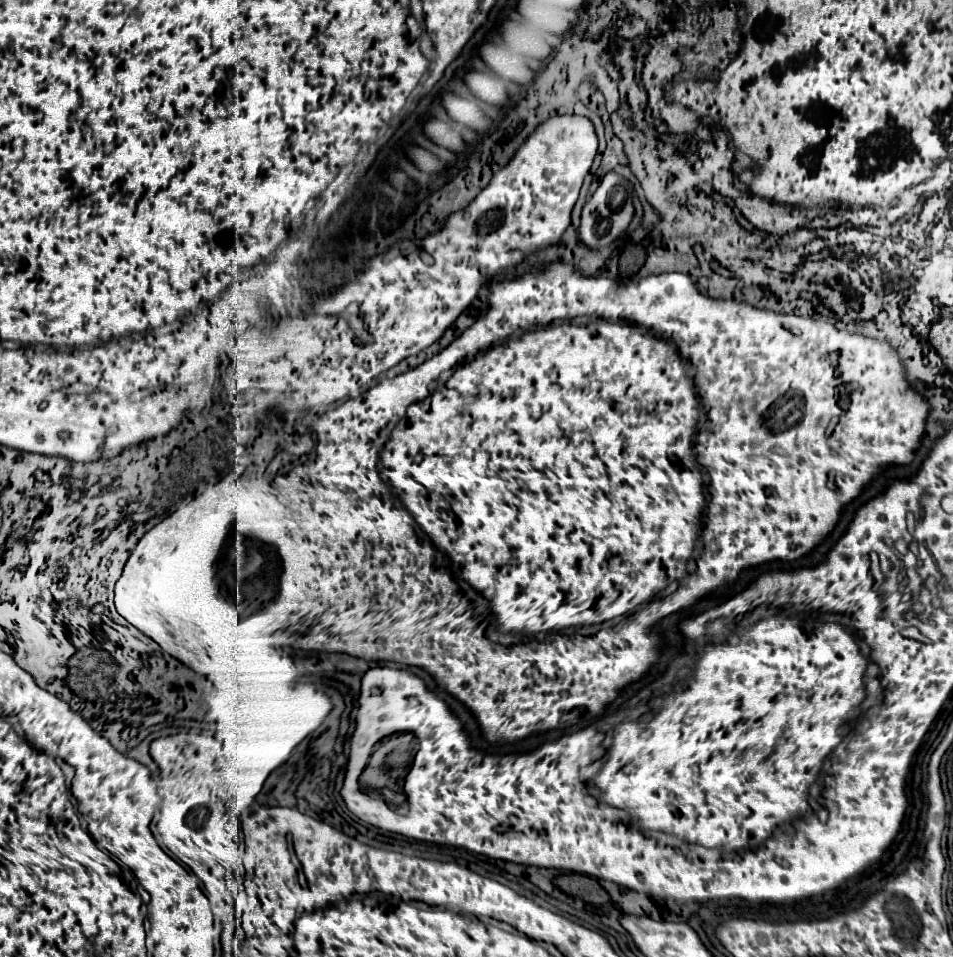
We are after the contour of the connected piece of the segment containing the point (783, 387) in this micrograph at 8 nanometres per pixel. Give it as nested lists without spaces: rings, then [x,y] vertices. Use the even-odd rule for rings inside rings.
[[[551,264],[551,266],[547,266],[547,268],[545,268],[545,270],[533,270],[533,272],[529,272],[529,274],[523,274],[523,276],[519,276],[519,277],[516,277],[516,278],[514,278],[514,279],[512,279],[512,280],[509,280],[509,281],[507,281],[507,280],[503,280],[503,279],[501,279],[501,280],[500,280],[500,279],[499,279],[499,280],[493,280],[493,281],[491,281],[491,282],[490,282],[490,283],[489,283],[489,284],[488,284],[488,287],[489,287],[489,289],[490,289],[490,294],[489,294],[489,312],[487,312],[487,314],[485,314],[485,316],[483,316],[483,318],[479,318],[479,320],[477,320],[477,322],[475,322],[475,324],[473,324],[473,326],[471,326],[471,328],[467,328],[467,330],[465,330],[465,332],[463,332],[463,334],[461,334],[461,336],[459,336],[459,338],[457,338],[457,340],[453,340],[453,342],[451,342],[451,344],[449,344],[449,346],[447,346],[447,348],[445,348],[445,350],[441,350],[441,352],[439,352],[439,354],[435,354],[435,356],[433,356],[433,358],[429,358],[429,360],[427,360],[427,362],[423,362],[423,364],[421,364],[421,366],[417,366],[417,368],[415,368],[415,370],[411,370],[411,372],[405,372],[405,374],[399,374],[399,376],[395,376],[395,378],[391,378],[391,380],[383,380],[383,382],[379,382],[379,384],[377,384],[377,386],[373,386],[373,388],[369,388],[369,390],[367,390],[367,392],[365,392],[365,394],[361,394],[361,396],[357,396],[357,398],[353,398],[353,400],[347,400],[347,402],[345,402],[345,404],[341,404],[341,406],[337,406],[337,408],[335,408],[335,410],[331,410],[331,412],[327,412],[327,414],[323,414],[323,416],[321,416],[321,418],[319,418],[319,420],[315,420],[315,422],[313,422],[313,424],[311,424],[311,428],[309,428],[309,432],[307,432],[307,434],[305,434],[305,436],[303,436],[303,440],[299,440],[299,442],[297,442],[297,444],[293,444],[293,446],[289,446],[289,448],[285,448],[285,450],[283,450],[283,452],[279,452],[279,454],[277,454],[277,456],[275,456],[275,458],[273,458],[273,462],[271,462],[271,464],[269,464],[269,466],[267,466],[267,468],[283,468],[283,472],[289,472],[289,470],[285,470],[285,468],[301,468],[301,476],[307,476],[307,486],[305,486],[305,482],[303,482],[303,480],[297,480],[297,482],[295,482],[295,484],[299,484],[299,488],[305,488],[305,500],[309,500],[309,502],[319,502],[319,504],[317,504],[317,506],[315,506],[315,508],[313,508],[313,538],[311,538],[311,540],[309,540],[309,542],[311,542],[311,544],[313,544],[313,546],[327,546],[327,548],[329,548],[329,552],[331,552],[331,560],[329,560],[329,562],[327,562],[327,564],[325,564],[325,566],[323,566],[323,574],[319,574],[319,576],[317,576],[317,594],[315,594],[315,596],[317,596],[317,598],[315,598],[315,600],[311,600],[311,610],[309,610],[309,614],[307,614],[307,618],[305,618],[305,620],[299,620],[299,622],[295,622],[295,636],[293,636],[293,648],[303,648],[303,650],[325,650],[325,652],[345,652],[345,654],[351,654],[351,656],[359,656],[359,658],[365,658],[365,660],[391,660],[391,662],[397,662],[397,664],[407,664],[407,666],[421,666],[421,668],[425,668],[425,670],[427,670],[427,672],[429,672],[429,674],[433,674],[433,676],[435,676],[435,680],[437,680],[437,684],[439,684],[439,686],[441,686],[441,688],[445,688],[445,690],[447,690],[447,692],[451,692],[451,694],[453,694],[453,696],[455,696],[455,698],[459,698],[459,700],[461,700],[461,702],[465,702],[465,706],[467,706],[467,708],[471,708],[471,710],[473,710],[473,712],[475,712],[475,716],[477,716],[477,718],[479,718],[479,724],[481,724],[481,732],[483,732],[483,736],[485,736],[485,738],[487,738],[487,740],[489,740],[489,742],[503,742],[503,740],[519,740],[519,738],[525,738],[525,736],[529,736],[529,734],[533,734],[533,732],[539,732],[539,730],[553,730],[553,728],[557,728],[557,726],[559,726],[559,722],[561,722],[561,716],[563,716],[563,714],[565,714],[565,712],[569,712],[569,710],[573,710],[573,708],[577,708],[577,706],[583,706],[583,708],[587,708],[587,712],[591,712],[591,716],[597,716],[597,714],[601,714],[601,712],[603,712],[603,708],[605,708],[605,706],[607,706],[607,704],[609,704],[609,702],[611,702],[611,700],[613,700],[613,698],[615,698],[615,696],[617,696],[617,694],[619,694],[619,692],[621,692],[621,690],[623,690],[623,688],[625,688],[625,686],[627,686],[627,684],[631,684],[631,682],[635,682],[635,680],[639,680],[639,678],[641,678],[641,676],[643,676],[643,674],[645,674],[645,672],[647,672],[647,666],[651,666],[651,664],[653,664],[653,662],[655,662],[655,660],[657,660],[657,650],[659,650],[659,644],[661,644],[661,640],[659,640],[659,634],[655,634],[655,632],[651,632],[651,630],[653,630],[653,626],[655,626],[655,624],[657,624],[657,620],[661,620],[661,618],[665,618],[665,616],[667,616],[667,614],[671,614],[671,612],[675,612],[675,610],[681,610],[681,608],[687,608],[687,606],[691,606],[691,604],[693,604],[693,602],[697,602],[697,600],[699,600],[699,598],[701,598],[701,596],[705,596],[705,594],[715,594],[715,592],[719,592],[719,590],[723,590],[723,588],[725,588],[725,586],[727,586],[727,584],[729,584],[729,582],[735,582],[735,580],[737,580],[737,576],[739,576],[739,572],[741,572],[741,570],[743,570],[743,568],[749,568],[749,566],[757,566],[757,564],[763,564],[763,562],[771,562],[771,560],[797,560],[797,558],[801,558],[801,556],[805,556],[805,554],[807,554],[807,552],[809,552],[809,550],[811,550],[811,548],[815,548],[815,546],[817,546],[817,544],[819,544],[819,542],[821,542],[821,540],[823,540],[823,538],[825,538],[825,536],[827,536],[827,534],[829,534],[829,532],[831,532],[831,530],[833,530],[833,526],[835,526],[835,522],[837,522],[837,520],[839,520],[839,510],[841,510],[841,504],[847,504],[847,502],[851,502],[851,500],[853,500],[853,498],[857,498],[857,496],[859,496],[859,492],[861,492],[861,490],[863,490],[863,486],[865,486],[865,484],[867,484],[867,482],[869,482],[869,480],[871,480],[871,478],[873,478],[873,476],[875,476],[875,474],[877,474],[877,472],[879,472],[879,470],[881,470],[881,468],[883,468],[883,466],[889,466],[889,464],[909,464],[909,462],[911,462],[911,458],[913,458],[913,450],[915,450],[915,448],[917,448],[917,446],[919,446],[919,440],[921,440],[921,436],[923,436],[923,432],[925,432],[925,420],[927,420],[927,410],[929,410],[929,406],[927,406],[927,404],[925,404],[925,402],[923,402],[923,398],[921,398],[921,396],[919,396],[919,394],[917,394],[917,392],[915,392],[915,390],[913,390],[913,388],[911,388],[911,384],[909,384],[909,382],[907,382],[907,378],[905,378],[905,368],[903,368],[903,364],[901,364],[901,360],[899,360],[899,356],[897,356],[897,354],[895,354],[895,350],[893,350],[893,348],[889,348],[889,344],[887,344],[887,342],[879,342],[879,340],[873,340],[873,338],[865,338],[865,336],[859,336],[859,334],[849,334],[849,332],[845,332],[845,330],[837,330],[837,328],[835,328],[835,326],[833,326],[833,324],[829,324],[829,322],[821,322],[821,320],[809,320],[809,318],[797,318],[797,316],[783,316],[783,314],[777,314],[777,312],[769,312],[769,310],[759,310],[759,308],[753,308],[753,306],[749,306],[749,304],[745,304],[745,302],[735,302],[735,300],[721,300],[721,302],[719,302],[719,300],[711,300],[711,298],[707,298],[707,296],[703,296],[703,294],[701,294],[701,292],[699,292],[699,290],[697,290],[697,286],[695,286],[695,284],[693,284],[693,282],[691,282],[691,280],[689,280],[689,278],[687,278],[687,276],[685,276],[685,274],[679,274],[679,272],[673,272],[673,274],[659,274],[659,276],[649,276],[649,278],[643,278],[643,279],[639,279],[639,278],[632,278],[632,279],[631,279],[631,280],[628,280],[628,281],[627,281],[627,282],[621,282],[621,280],[615,280],[615,279],[609,279],[609,278],[585,278],[585,276],[581,276],[581,274],[579,274],[579,272],[577,272],[577,270],[575,270],[575,268],[573,268],[573,266],[563,266],[563,264]],[[577,316],[597,316],[597,318],[605,318],[605,320],[597,320],[597,322],[593,322],[593,324],[581,324],[581,326],[579,326],[579,324],[569,324],[569,322],[567,322],[567,324],[557,324],[557,322],[563,322],[563,320],[573,320],[573,318],[577,318]],[[667,340],[671,340],[671,342],[675,342],[675,344],[677,344],[677,348],[679,348],[679,352],[681,352],[681,356],[683,356],[683,358],[687,358],[687,360],[689,360],[689,362],[691,362],[691,366],[693,366],[693,368],[695,368],[695,375],[694,375],[694,378],[695,378],[695,381],[696,381],[696,390],[697,390],[697,393],[698,393],[698,394],[699,394],[699,397],[700,397],[700,403],[701,403],[701,406],[703,406],[703,408],[705,408],[705,411],[704,411],[704,410],[703,410],[703,409],[702,409],[702,410],[701,410],[701,412],[700,412],[700,416],[699,416],[699,410],[697,410],[697,394],[695,394],[695,390],[693,390],[693,382],[691,382],[691,380],[689,380],[689,378],[687,378],[687,374],[685,374],[685,370],[683,370],[683,360],[681,360],[681,356],[679,356],[679,352],[677,352],[677,348],[675,348],[675,346],[673,346],[673,344],[669,344],[669,342],[667,342]],[[443,376],[445,376],[445,378],[449,378],[449,376],[451,376],[451,378],[449,378],[449,380],[447,380],[447,382],[443,382],[443,384],[441,384],[441,386],[439,386],[439,388],[437,388],[437,390],[435,390],[435,392],[433,392],[433,394],[431,394],[431,390],[433,390],[433,388],[435,388],[435,384],[437,384],[437,382],[439,382],[439,378],[443,378]],[[704,412],[707,412],[707,416],[709,416],[709,424],[713,424],[713,432],[710,432],[710,431],[709,431],[709,430],[708,430],[708,429],[706,429],[706,428],[705,428],[705,426],[704,426],[704,424],[705,424],[705,422],[706,422],[706,421],[707,421],[707,417],[706,417],[706,413],[704,413]],[[697,416],[699,416],[699,420],[698,420],[698,427],[699,427],[699,429],[700,429],[700,430],[701,430],[701,429],[702,429],[702,428],[703,428],[703,429],[704,429],[704,428],[705,428],[705,436],[697,436],[697,444],[695,444],[695,445],[694,445],[694,446],[693,446],[693,449],[694,449],[694,452],[696,452],[696,453],[697,453],[697,460],[699,460],[699,464],[701,464],[701,466],[703,466],[703,468],[702,468],[702,469],[701,469],[701,472],[702,472],[702,479],[703,479],[703,480],[701,480],[701,474],[699,474],[699,470],[697,470],[697,460],[695,460],[695,456],[693,456],[693,452],[691,452],[691,444],[693,444],[693,442],[691,442],[691,438],[693,438],[693,432],[695,432],[695,428],[697,428]],[[753,432],[759,432],[759,434],[761,434],[761,436],[759,436],[759,438],[763,438],[763,440],[757,440],[757,442],[759,442],[759,444],[753,444],[753,436],[751,436],[751,434],[753,434]],[[745,468],[773,468],[773,470],[775,470],[775,468],[777,468],[777,470],[779,470],[779,472],[767,472],[767,478],[769,478],[769,480],[771,480],[771,482],[773,482],[773,484],[769,484],[769,488],[767,488],[767,489],[773,489],[773,490],[772,490],[772,491],[773,491],[773,492],[774,492],[774,494],[775,494],[775,497],[774,497],[774,495],[773,495],[773,494],[770,494],[770,495],[769,495],[769,496],[767,496],[767,494],[765,494],[765,488],[763,488],[763,486],[761,486],[761,484],[759,484],[759,482],[757,482],[757,478],[755,478],[755,480],[747,480],[747,476],[745,476],[745,474],[747,474],[747,472],[745,472]],[[828,475],[834,475],[834,476],[835,476],[835,488],[833,488],[833,484],[831,484],[831,488],[829,488],[829,484],[827,484],[827,483],[828,483],[828,479],[829,479],[829,478],[828,478]],[[381,478],[383,478],[383,480],[385,480],[385,484],[387,484],[387,482],[393,482],[393,484],[391,484],[391,486],[393,486],[393,488],[395,488],[395,492],[397,492],[397,494],[399,494],[399,496],[401,496],[401,498],[403,498],[403,502],[405,502],[405,506],[407,506],[407,508],[409,508],[409,510],[405,510],[405,508],[403,508],[403,506],[395,506],[395,502],[393,502],[393,500],[391,500],[391,496],[389,496],[389,494],[391,494],[391,492],[389,492],[389,488],[385,488],[385,484],[381,484]],[[703,483],[704,483],[704,485],[705,485],[705,486],[706,486],[706,489],[707,489],[707,491],[708,491],[708,493],[709,493],[709,518],[707,518],[707,526],[705,526],[705,528],[703,528],[703,536],[701,536],[701,542],[703,542],[703,546],[701,546],[701,552],[699,552],[699,558],[697,558],[697,568],[695,568],[695,572],[693,572],[693,574],[687,574],[687,576],[685,576],[685,578],[683,578],[683,580],[681,580],[681,584],[679,584],[679,586],[677,586],[677,590],[675,590],[675,592],[673,592],[673,594],[669,594],[669,596],[657,596],[657,594],[659,594],[659,592],[661,592],[661,590],[665,590],[665,588],[667,588],[667,586],[669,586],[669,582],[671,582],[671,580],[679,580],[679,578],[681,578],[681,576],[683,576],[683,574],[685,574],[685,562],[687,562],[687,560],[689,560],[689,558],[691,558],[691,552],[693,552],[693,548],[695,548],[695,540],[697,540],[697,536],[699,536],[699,528],[701,528],[701,520],[699,520],[699,516],[701,516],[701,512],[703,512],[703,504],[705,504],[705,496],[703,496]],[[795,492],[807,492],[807,494],[813,494],[813,496],[809,496],[809,504],[807,504],[807,506],[803,506],[803,508],[805,508],[805,510],[803,510],[803,512],[805,512],[805,514],[803,514],[803,518],[795,518],[795,514],[793,514],[793,518],[791,518],[791,514],[789,514],[789,516],[777,516],[777,514],[775,514],[775,510],[777,510],[777,508],[779,508],[779,510],[781,510],[781,500],[791,500],[791,502],[793,502],[793,498],[795,498],[795,500],[797,500],[797,494],[795,494]],[[409,512],[411,512],[411,516],[413,516],[413,518],[415,518],[415,522],[417,522],[417,524],[419,524],[419,528],[421,528],[421,530],[423,530],[423,532],[425,532],[425,534],[427,534],[427,536],[431,536],[431,540],[433,540],[433,542],[435,542],[435,544],[433,544],[433,542],[431,542],[431,540],[429,540],[429,538],[427,538],[427,536],[425,536],[425,534],[421,534],[421,532],[419,532],[419,528],[417,528],[417,524],[413,524],[413,518],[409,518]],[[435,546],[437,546],[437,548],[439,548],[439,550],[441,550],[441,552],[445,552],[445,554],[447,554],[447,556],[449,556],[449,560],[453,560],[453,566],[451,566],[451,568],[453,568],[453,574],[455,574],[455,576],[457,576],[457,578],[463,578],[463,580],[467,580],[467,582],[469,582],[469,584],[471,584],[471,586],[473,586],[473,588],[475,588],[475,590],[477,590],[477,592],[476,592],[476,591],[475,591],[475,590],[472,590],[472,589],[471,589],[471,588],[470,588],[470,587],[466,587],[466,586],[468,586],[468,585],[464,585],[464,586],[462,586],[462,585],[463,585],[463,584],[465,584],[465,583],[462,583],[462,582],[459,582],[459,580],[456,580],[456,579],[455,579],[455,578],[454,578],[454,576],[453,576],[453,574],[451,574],[451,568],[449,568],[449,566],[447,566],[447,564],[445,564],[445,556],[443,556],[443,554],[441,554],[441,552],[439,552],[439,550],[437,550],[437,548],[435,548]],[[478,592],[481,592],[481,594],[483,594],[483,596],[485,596],[485,598],[487,598],[487,600],[489,600],[489,608],[491,608],[491,612],[493,612],[493,616],[495,616],[495,622],[497,622],[497,624],[499,624],[499,632],[521,632],[521,634],[535,634],[535,632],[565,632],[565,630],[567,630],[567,628],[571,628],[571,626],[577,626],[577,628],[579,628],[579,626],[587,626],[587,624],[595,624],[595,622],[605,622],[605,620],[611,620],[611,618],[615,618],[615,616],[623,616],[623,614],[629,614],[629,612],[633,612],[633,610],[637,610],[637,606],[641,606],[641,604],[643,604],[643,602],[645,602],[645,604],[643,604],[643,606],[641,606],[641,608],[639,608],[639,610],[637,610],[637,612],[633,612],[633,614],[631,614],[631,616],[625,616],[625,618],[623,618],[623,620],[621,620],[621,624],[617,624],[617,626],[609,626],[609,628],[605,628],[605,630],[599,630],[599,632],[597,632],[597,634],[593,634],[593,636],[583,636],[583,634],[581,634],[581,632],[571,632],[571,634],[549,634],[549,636],[547,636],[547,640],[539,640],[539,638],[535,638],[535,636],[531,636],[531,642],[523,642],[523,644],[515,644],[515,646],[503,646],[503,644],[499,644],[499,642],[493,642],[493,640],[489,640],[489,638],[487,638],[487,634],[485,634],[485,632],[487,632],[487,631],[488,631],[488,629],[489,629],[489,617],[488,617],[488,616],[487,616],[487,614],[486,614],[486,615],[484,615],[484,616],[483,616],[483,617],[482,617],[482,618],[479,618],[479,619],[478,619],[478,620],[474,620],[474,619],[473,619],[473,616],[475,616],[475,610],[477,610],[477,607],[480,607],[480,606],[485,606],[485,605],[486,605],[486,600],[485,600],[485,599],[484,599],[484,598],[483,598],[483,597],[482,597],[482,596],[480,596],[480,594],[479,594],[479,593],[478,593]]]

